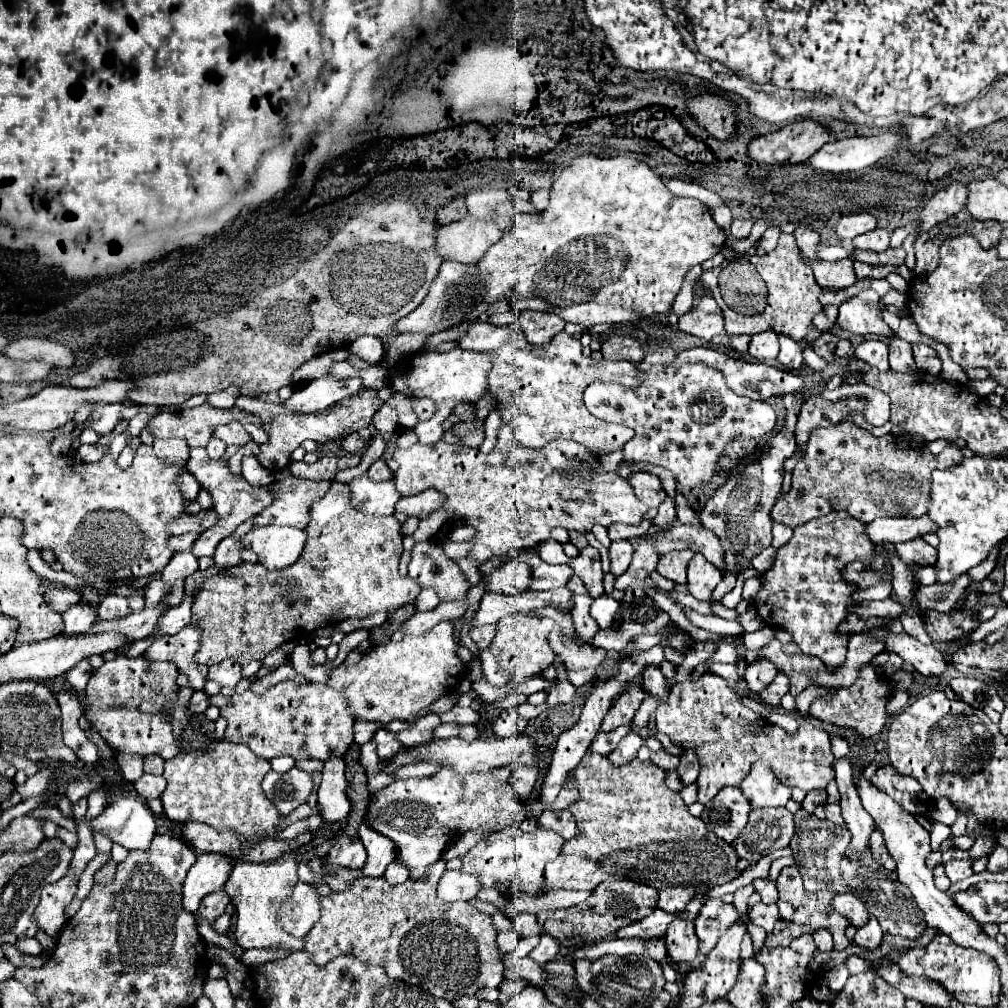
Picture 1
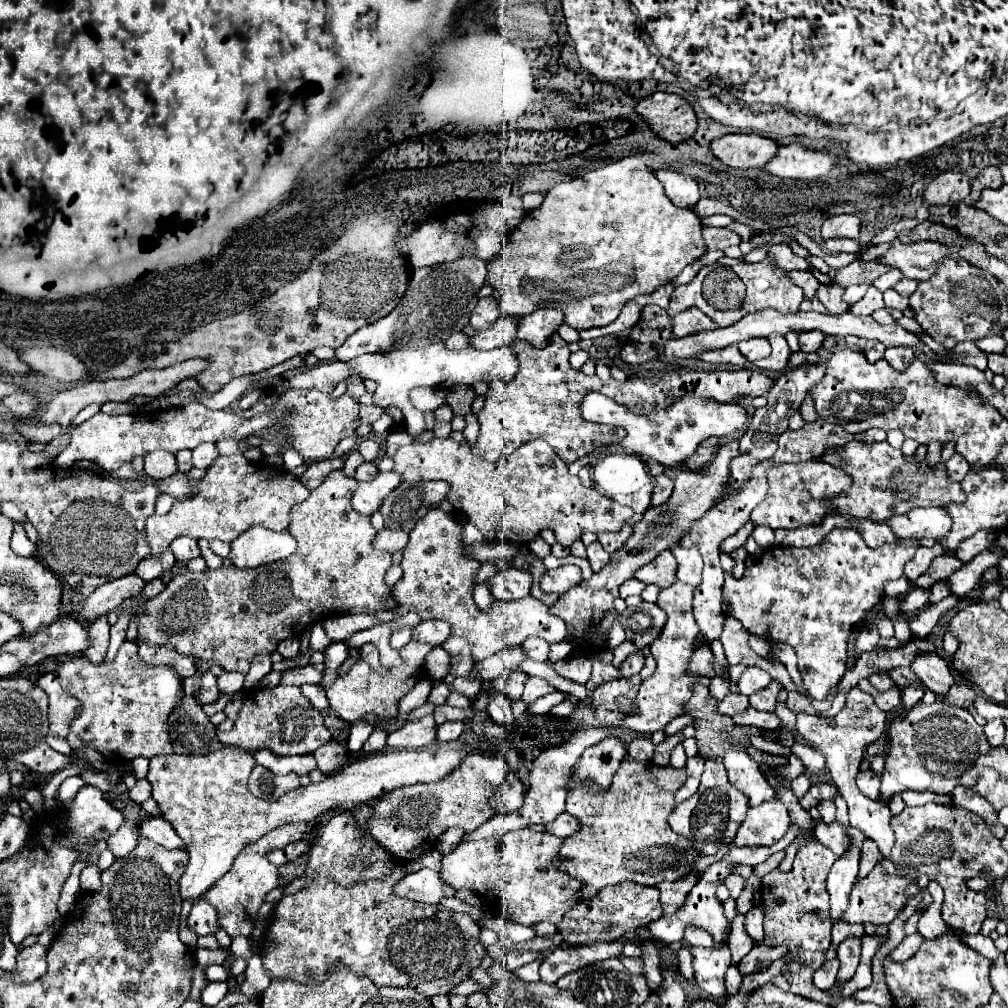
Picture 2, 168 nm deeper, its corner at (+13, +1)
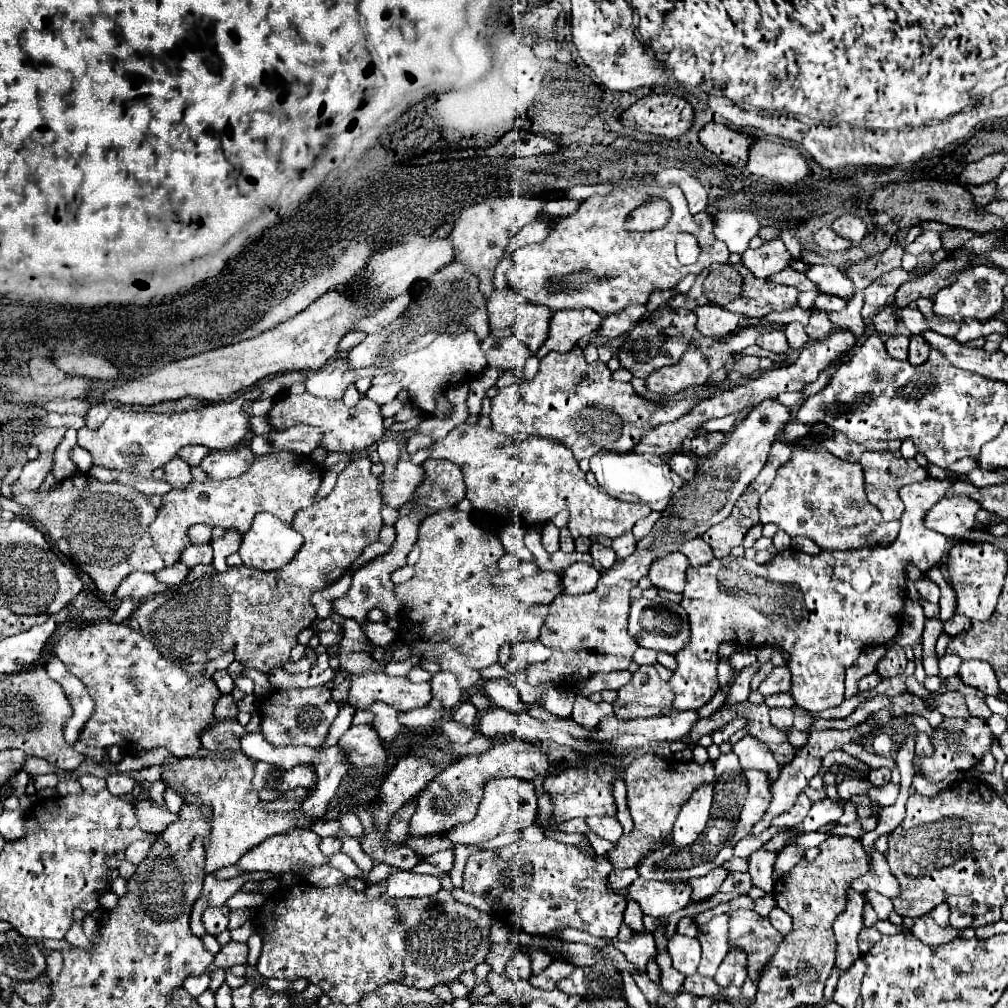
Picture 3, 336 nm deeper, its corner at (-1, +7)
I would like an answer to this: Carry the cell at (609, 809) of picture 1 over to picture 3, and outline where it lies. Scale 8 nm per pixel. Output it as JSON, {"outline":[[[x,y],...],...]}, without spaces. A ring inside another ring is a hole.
{"outline":[[[640,755],[624,771],[626,789],[628,789],[628,809],[634,819],[634,831],[626,837],[620,837],[616,847],[608,851],[610,863],[614,869],[636,867],[636,861],[658,847],[664,847],[668,835],[672,835],[672,825],[678,817],[678,807],[690,799],[690,795],[702,785],[714,779],[714,765],[696,765],[694,761],[682,763],[676,759],[664,759],[658,755]]]}

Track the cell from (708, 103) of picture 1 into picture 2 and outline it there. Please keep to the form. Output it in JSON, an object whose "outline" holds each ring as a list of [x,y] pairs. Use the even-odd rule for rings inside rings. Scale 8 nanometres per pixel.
{"outline":[[[654,93],[636,105],[636,111],[650,123],[652,131],[670,143],[690,139],[698,129],[692,105],[680,95]]]}

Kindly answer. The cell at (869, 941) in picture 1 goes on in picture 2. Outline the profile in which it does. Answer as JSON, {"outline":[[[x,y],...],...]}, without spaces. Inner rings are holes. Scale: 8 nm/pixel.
{"outline":[[[848,937],[846,941],[840,943],[838,947],[838,959],[840,959],[840,971],[838,971],[838,985],[844,985],[850,981],[856,973],[856,967],[860,963],[860,949],[862,941],[860,937]]]}

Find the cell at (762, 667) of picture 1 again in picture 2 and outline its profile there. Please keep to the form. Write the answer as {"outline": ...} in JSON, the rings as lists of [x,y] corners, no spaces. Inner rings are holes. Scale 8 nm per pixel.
{"outline":[[[748,667],[738,681],[738,691],[744,695],[752,695],[754,691],[766,687],[770,681],[772,681],[772,677],[766,671],[762,671],[758,667]]]}

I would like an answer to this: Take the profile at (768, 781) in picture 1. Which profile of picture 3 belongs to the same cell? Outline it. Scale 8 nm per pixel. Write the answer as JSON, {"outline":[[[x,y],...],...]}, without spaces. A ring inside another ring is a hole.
{"outline":[[[746,735],[746,737],[742,737],[732,747],[732,751],[738,755],[742,769],[758,769],[758,771],[764,771],[764,773],[768,773],[770,781],[774,781],[778,777],[780,767],[774,761],[770,749],[762,741]]]}

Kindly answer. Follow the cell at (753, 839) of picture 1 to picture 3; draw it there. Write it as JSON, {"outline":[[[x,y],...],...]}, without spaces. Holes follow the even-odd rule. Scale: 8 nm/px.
{"outline":[[[802,793],[802,795],[798,797],[796,805],[794,805],[788,813],[778,815],[778,817],[772,821],[772,825],[776,825],[776,827],[794,827],[794,825],[802,823],[802,821],[806,819],[808,811],[810,811],[810,805],[812,805],[812,803],[810,803],[810,799]]]}

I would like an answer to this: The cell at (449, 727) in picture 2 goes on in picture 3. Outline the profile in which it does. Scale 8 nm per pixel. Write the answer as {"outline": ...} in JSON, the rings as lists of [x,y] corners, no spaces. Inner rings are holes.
{"outline":[[[462,701],[454,711],[452,711],[452,719],[456,723],[462,723],[462,725],[474,725],[476,723],[476,707],[470,703],[470,701]]]}

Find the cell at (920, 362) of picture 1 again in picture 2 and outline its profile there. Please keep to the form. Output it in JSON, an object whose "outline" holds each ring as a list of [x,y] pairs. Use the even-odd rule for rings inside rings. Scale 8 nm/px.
{"outline":[[[888,349],[886,351],[886,361],[890,363],[890,365],[894,365],[894,367],[898,367],[900,371],[904,371],[904,369],[908,369],[908,365],[914,361],[914,355],[910,353],[910,351],[906,351],[906,349]]]}

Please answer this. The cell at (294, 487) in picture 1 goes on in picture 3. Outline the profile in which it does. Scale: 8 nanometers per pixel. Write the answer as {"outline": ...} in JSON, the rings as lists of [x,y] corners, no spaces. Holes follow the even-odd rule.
{"outline":[[[280,451],[256,457],[252,467],[236,479],[222,479],[210,483],[192,481],[186,489],[172,489],[164,495],[164,505],[158,509],[158,515],[150,525],[154,549],[162,555],[164,565],[172,567],[180,559],[182,551],[190,547],[188,529],[196,523],[238,529],[240,533],[246,533],[250,531],[254,515],[260,511],[268,511],[280,521],[290,523],[300,509],[310,507],[314,503],[314,495],[320,487],[322,475],[324,471],[310,457],[296,455],[292,451]]]}

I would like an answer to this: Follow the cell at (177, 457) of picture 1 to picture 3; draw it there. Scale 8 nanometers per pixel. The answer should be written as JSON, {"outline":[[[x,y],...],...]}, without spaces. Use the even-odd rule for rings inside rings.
{"outline":[[[174,457],[170,463],[164,465],[164,481],[170,483],[172,487],[176,489],[182,489],[182,487],[188,487],[190,481],[192,481],[192,475],[190,475],[190,467],[180,459],[180,457]]]}

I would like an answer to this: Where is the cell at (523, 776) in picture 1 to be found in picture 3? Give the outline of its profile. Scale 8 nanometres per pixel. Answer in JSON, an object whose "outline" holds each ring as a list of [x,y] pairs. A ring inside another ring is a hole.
{"outline":[[[512,777],[510,779],[494,779],[494,781],[486,783],[486,787],[484,787],[484,797],[478,805],[476,817],[470,823],[454,827],[454,831],[448,833],[448,839],[452,843],[480,845],[500,833],[512,833],[512,831],[526,829],[528,825],[532,825],[536,821],[536,799],[538,797],[536,797],[534,785],[530,781],[512,779]]]}

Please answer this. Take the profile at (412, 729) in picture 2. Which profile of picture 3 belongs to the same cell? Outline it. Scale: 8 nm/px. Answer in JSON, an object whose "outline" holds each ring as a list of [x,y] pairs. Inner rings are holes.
{"outline":[[[444,721],[442,723],[442,733],[448,735],[450,741],[460,743],[460,745],[464,745],[464,743],[468,743],[468,741],[472,741],[476,737],[474,727],[462,727],[460,723],[454,723],[454,721]]]}

